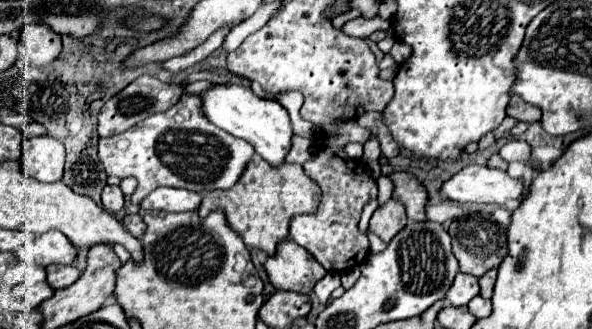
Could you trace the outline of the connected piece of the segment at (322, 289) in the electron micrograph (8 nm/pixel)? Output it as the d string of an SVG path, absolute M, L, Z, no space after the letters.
M327 273L317 285L315 285L315 293L319 297L319 301L325 305L329 301L329 295L333 289L337 289L341 285L339 281L339 273Z

